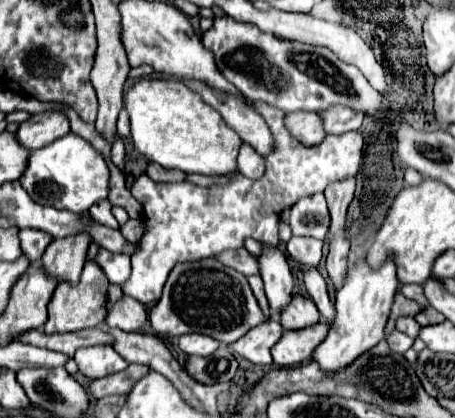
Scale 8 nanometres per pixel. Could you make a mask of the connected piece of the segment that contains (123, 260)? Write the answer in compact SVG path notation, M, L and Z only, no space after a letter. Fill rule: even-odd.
M105 248L99 250L95 262L103 268L103 272L107 274L111 284L125 284L127 276L131 274L131 262L129 262L129 254L123 252L107 252Z

